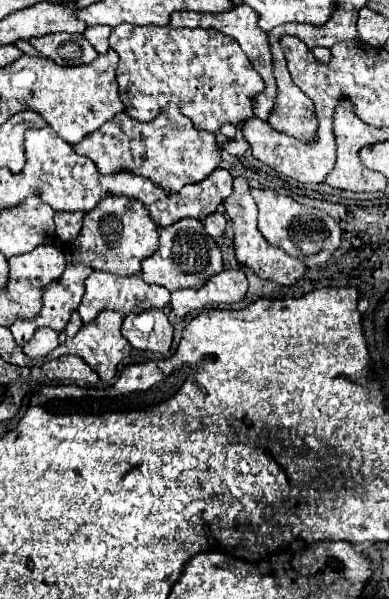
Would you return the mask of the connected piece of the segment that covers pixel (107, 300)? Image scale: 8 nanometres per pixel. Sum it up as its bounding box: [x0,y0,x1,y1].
[78,271,170,323]

